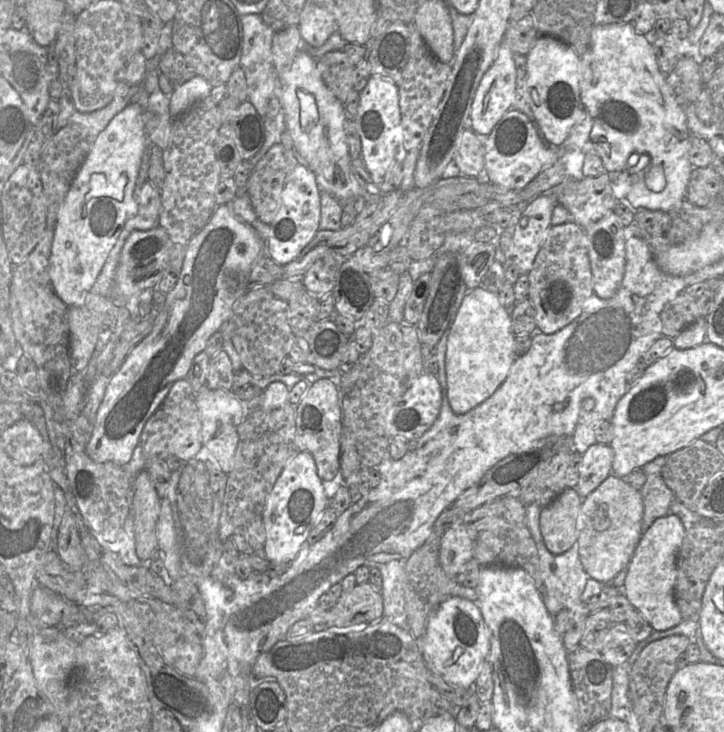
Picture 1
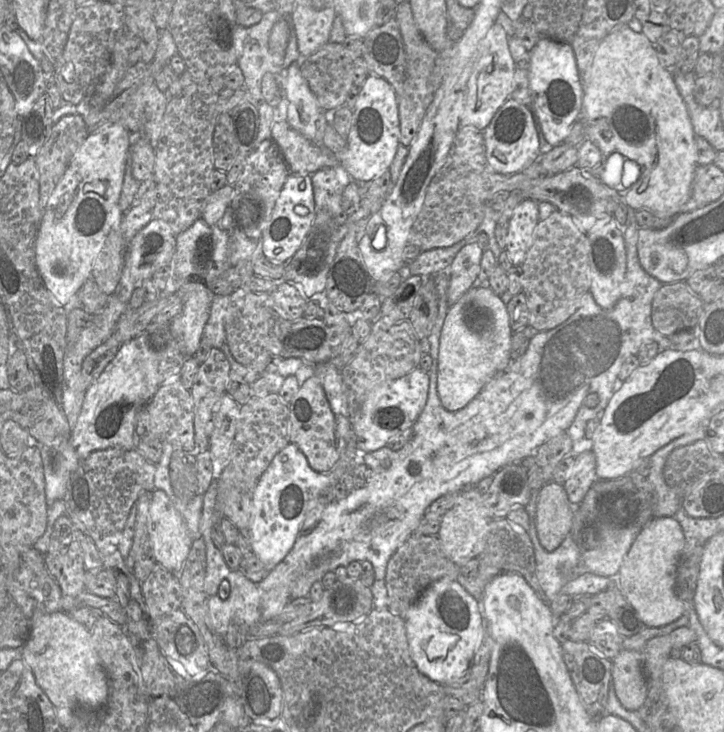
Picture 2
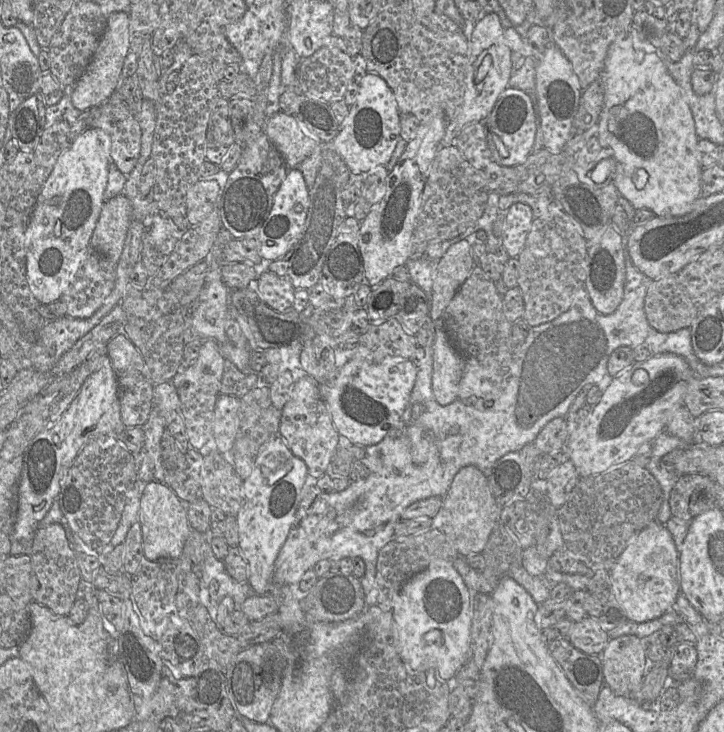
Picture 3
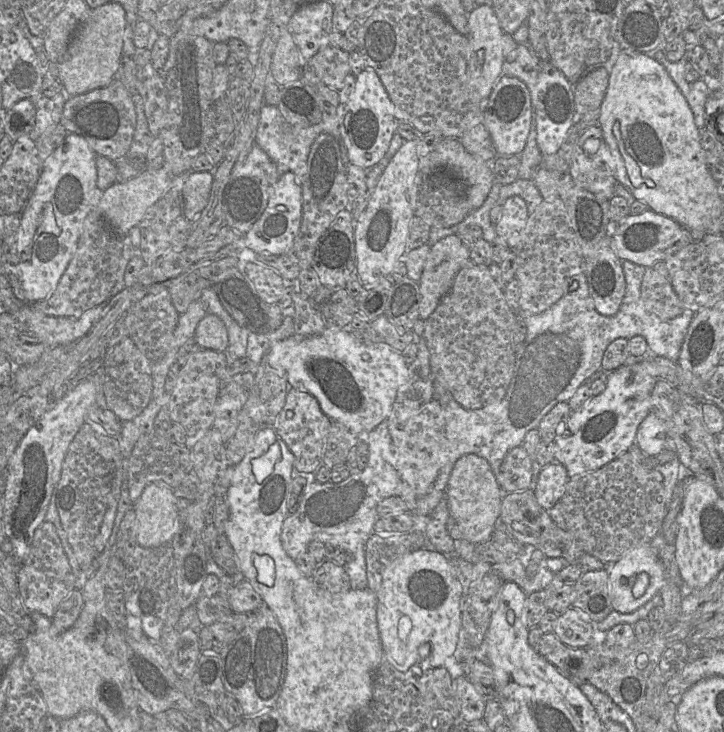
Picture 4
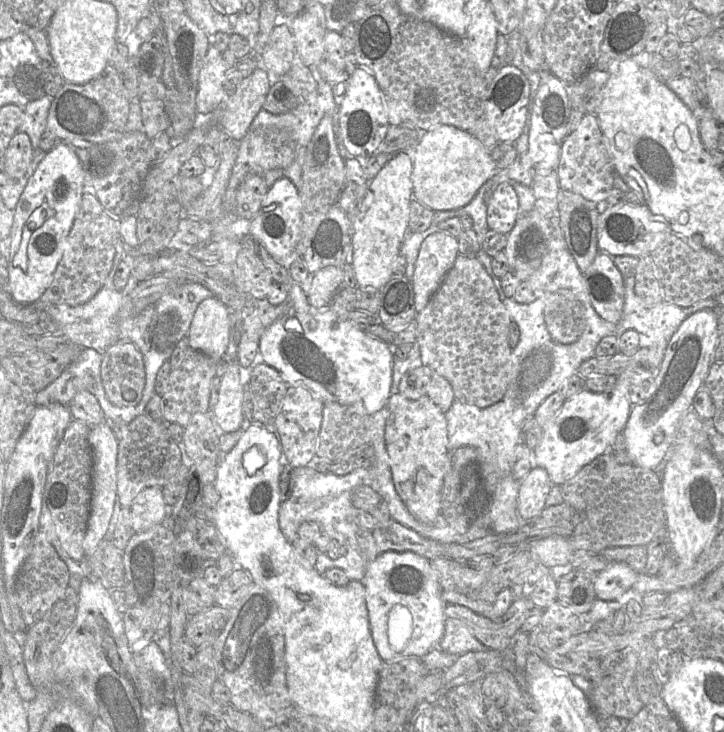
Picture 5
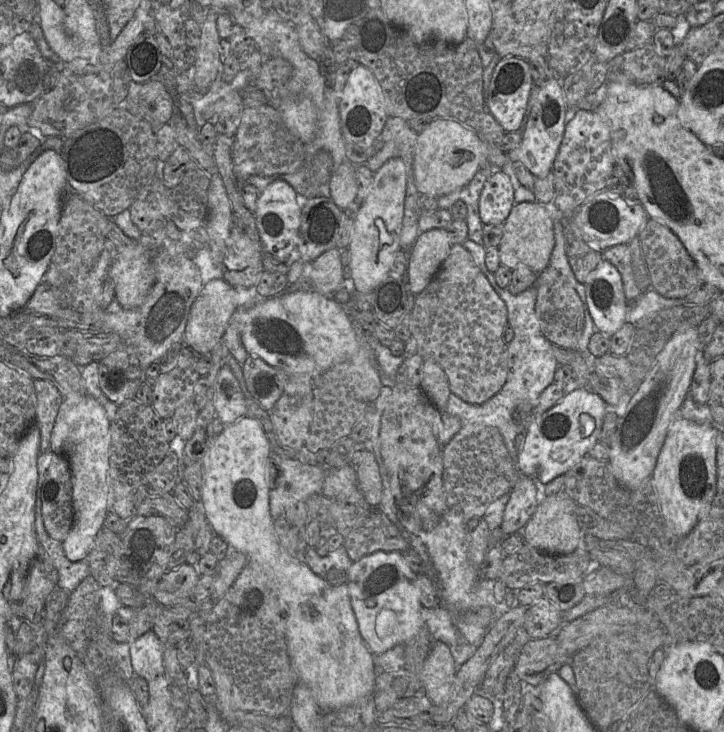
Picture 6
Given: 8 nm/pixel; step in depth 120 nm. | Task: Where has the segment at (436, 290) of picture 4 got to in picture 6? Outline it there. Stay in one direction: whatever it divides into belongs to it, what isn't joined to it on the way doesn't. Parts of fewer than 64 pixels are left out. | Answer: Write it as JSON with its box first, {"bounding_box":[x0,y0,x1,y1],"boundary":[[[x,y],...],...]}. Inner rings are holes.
{"bounding_box":[407,229,452,295],"boundary":[[[432,229],[417,236],[407,255],[407,286],[414,295],[421,293],[434,278],[448,257],[452,243],[445,229]]]}

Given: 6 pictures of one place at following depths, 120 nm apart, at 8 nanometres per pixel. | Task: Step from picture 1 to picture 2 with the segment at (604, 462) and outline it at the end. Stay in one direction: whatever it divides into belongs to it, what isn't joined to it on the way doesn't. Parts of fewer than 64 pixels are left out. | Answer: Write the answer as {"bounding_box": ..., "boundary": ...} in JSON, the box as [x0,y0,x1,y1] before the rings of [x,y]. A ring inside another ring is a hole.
{"bounding_box":[563,449,599,505],"boundary":[[[591,449],[579,453],[567,471],[567,479],[563,487],[569,501],[579,505],[589,489],[599,481],[596,475],[596,459]]]}

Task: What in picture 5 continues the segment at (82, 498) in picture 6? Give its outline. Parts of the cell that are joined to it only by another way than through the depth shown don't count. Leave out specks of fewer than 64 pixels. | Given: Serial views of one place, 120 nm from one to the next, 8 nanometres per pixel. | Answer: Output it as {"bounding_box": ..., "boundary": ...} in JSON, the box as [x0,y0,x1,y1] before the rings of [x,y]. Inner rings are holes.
{"bounding_box":[83,422,118,557],"boundary":[[[107,422],[91,426],[88,435],[88,441],[93,454],[93,468],[90,516],[88,520],[86,535],[83,541],[83,549],[86,557],[91,556],[98,545],[102,542],[107,532],[117,497],[118,459],[118,440]]]}

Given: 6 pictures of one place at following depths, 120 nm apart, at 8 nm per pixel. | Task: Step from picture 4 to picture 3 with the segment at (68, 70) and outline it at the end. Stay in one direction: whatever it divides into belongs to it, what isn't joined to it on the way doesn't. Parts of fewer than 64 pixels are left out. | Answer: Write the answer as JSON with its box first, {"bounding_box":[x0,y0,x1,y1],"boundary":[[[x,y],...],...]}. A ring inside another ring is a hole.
{"bounding_box":[71,12,129,111],"boundary":[[[114,12],[107,17],[106,28],[97,44],[89,65],[71,89],[71,100],[75,108],[79,111],[87,111],[102,105],[110,98],[121,82],[121,72],[129,52],[129,14]]]}

